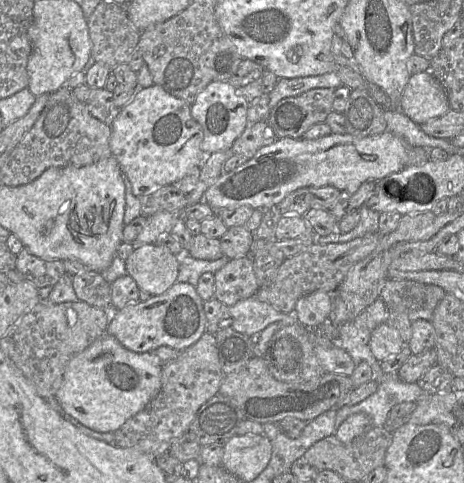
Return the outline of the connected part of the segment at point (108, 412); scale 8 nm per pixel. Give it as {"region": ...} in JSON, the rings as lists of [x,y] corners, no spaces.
{"region":[[[105,332],[69,361],[55,398],[64,414],[84,426],[101,433],[114,433],[143,410],[161,387],[162,367],[153,352],[130,351]]]}

